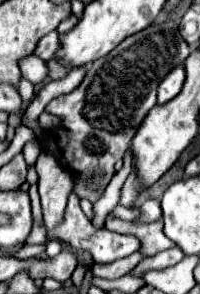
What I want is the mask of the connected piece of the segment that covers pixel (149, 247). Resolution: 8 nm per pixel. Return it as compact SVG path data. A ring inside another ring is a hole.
M109 213L107 219L105 219L105 229L121 233L121 235L137 237L141 241L139 253L143 257L153 257L159 251L175 247L175 243L165 237L163 221L161 219L153 221L153 223L135 223L135 221L123 221L123 219L115 217L113 213Z

